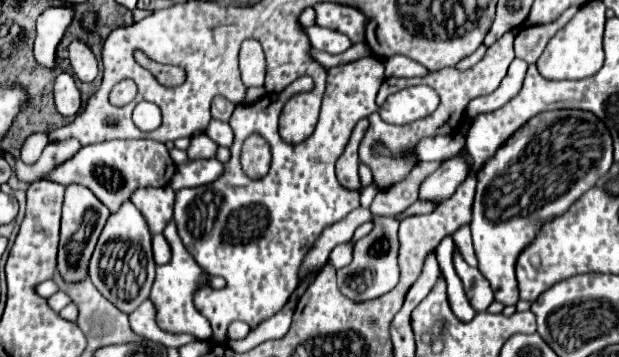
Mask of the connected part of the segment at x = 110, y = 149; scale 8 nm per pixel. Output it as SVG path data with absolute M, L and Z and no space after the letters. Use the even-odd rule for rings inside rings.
M112 140L80 148L80 152L50 172L46 178L58 184L82 184L90 188L110 212L116 212L138 188L164 188L176 174L168 148L156 140ZM160 178L160 182L158 182Z

